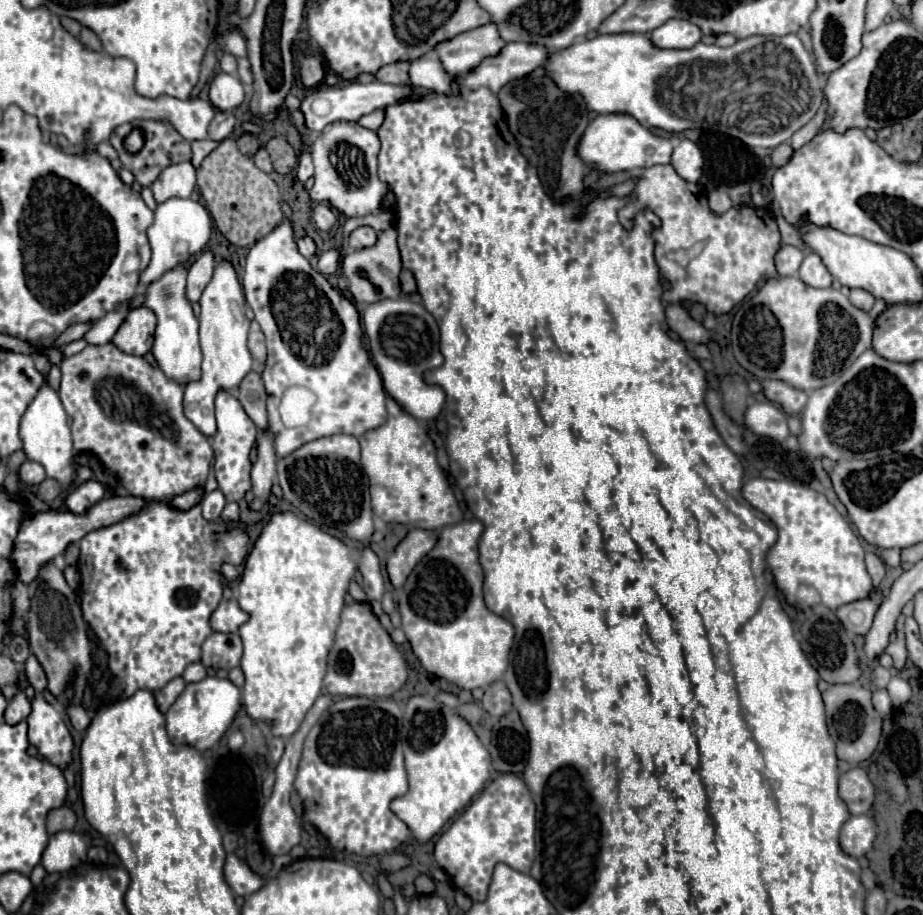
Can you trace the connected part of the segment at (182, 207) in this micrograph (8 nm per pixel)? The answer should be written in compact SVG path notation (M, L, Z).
M171 198L159 204L155 210L155 220L147 230L153 256L147 270L141 276L141 282L149 284L151 280L157 280L167 268L173 268L175 264L179 264L179 260L187 260L189 256L199 254L209 242L211 228L213 228L211 214L205 210L201 202L195 202L191 198Z

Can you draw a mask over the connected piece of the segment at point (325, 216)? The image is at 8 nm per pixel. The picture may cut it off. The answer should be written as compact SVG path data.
M321 202L321 204L315 204L313 208L311 208L311 212L313 212L313 220L315 220L315 224L321 228L321 230L329 230L333 224L335 224L335 212L331 210L331 206L327 204L327 202Z

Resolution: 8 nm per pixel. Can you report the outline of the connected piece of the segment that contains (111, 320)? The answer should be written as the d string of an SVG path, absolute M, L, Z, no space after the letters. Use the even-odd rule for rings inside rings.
M123 304L123 308L117 308L115 312L109 312L107 316L103 316L101 320L97 320L91 330L85 334L85 340L89 344L107 344L111 342L111 338L115 336L119 324L125 320L127 316L127 304Z

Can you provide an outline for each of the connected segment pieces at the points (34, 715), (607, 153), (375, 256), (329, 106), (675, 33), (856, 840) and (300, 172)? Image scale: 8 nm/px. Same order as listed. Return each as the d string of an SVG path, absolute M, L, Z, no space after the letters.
M41 692L31 698L31 714L27 716L29 742L45 756L51 764L65 768L71 760L73 738L53 704L45 700Z
M603 114L597 116L583 134L583 144L579 144L579 156L585 164L597 166L601 172L621 172L651 168L655 164L669 164L673 154L673 144L667 138L655 136L645 126L641 126L631 114Z
M387 228L379 232L377 242L369 248L355 250L341 258L341 270L343 276L349 282L349 292L355 302L359 304L373 304L381 302L385 298L399 298L399 272L401 272L401 260L399 260L399 248L397 248L397 232L395 228Z
M351 82L351 84L328 86L321 84L321 88L309 96L305 96L301 100L299 112L305 118L305 128L309 132L321 132L327 124L333 122L357 122L363 114L369 114L377 108L385 108L387 104L395 104L399 100L405 100L407 96L411 96L411 88L409 86L393 86L393 84L383 84L383 82L369 82L369 84L359 84L359 82Z
M669 20L651 32L651 42L659 48L693 48L701 40L701 30L687 20Z
M851 816L841 828L841 848L855 858L865 856L875 840L875 822L871 816Z
M303 148L301 156L299 156L299 164L297 164L297 178L301 182L307 182L313 176L313 158L311 152L307 148Z

